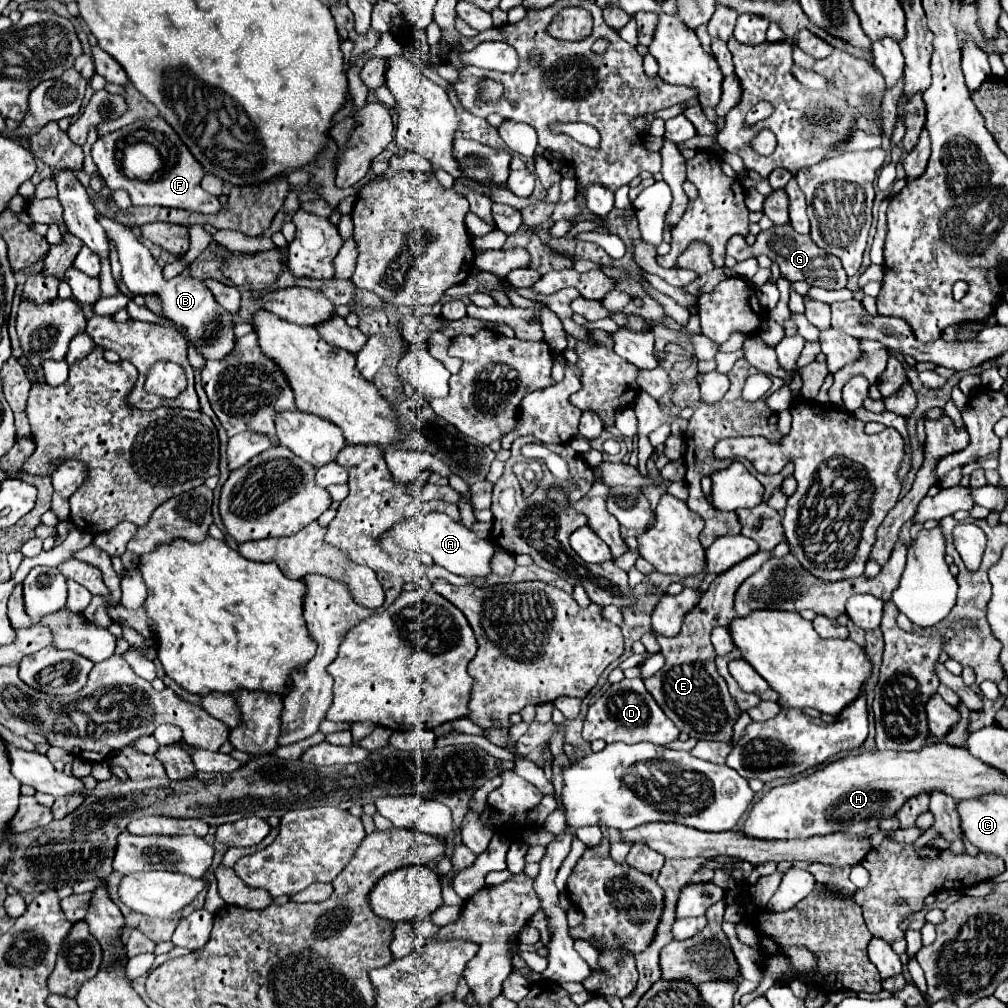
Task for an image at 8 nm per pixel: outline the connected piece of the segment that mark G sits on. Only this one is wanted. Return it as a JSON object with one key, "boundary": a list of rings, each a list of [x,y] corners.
{"boundary":[[[775,225],[769,229],[769,239],[757,239],[753,245],[753,253],[767,255],[771,261],[779,265],[781,275],[787,281],[807,281],[811,287],[823,287],[823,289],[843,289],[847,283],[847,275],[833,255],[827,255],[823,249],[819,249],[809,235],[799,235],[791,225]]]}

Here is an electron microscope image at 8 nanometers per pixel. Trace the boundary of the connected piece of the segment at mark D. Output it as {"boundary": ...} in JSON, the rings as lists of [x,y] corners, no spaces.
{"boundary":[[[623,679],[621,683],[613,683],[597,703],[589,707],[587,721],[583,727],[583,739],[595,741],[603,739],[605,743],[639,743],[651,741],[655,745],[667,745],[679,737],[679,729],[675,723],[661,711],[651,693],[645,689],[641,679]]]}

